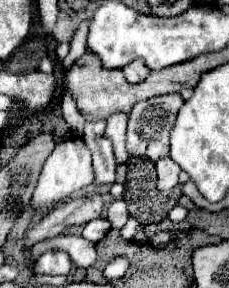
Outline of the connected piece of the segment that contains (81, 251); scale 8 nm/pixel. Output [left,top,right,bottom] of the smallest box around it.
[23,234,97,268]

